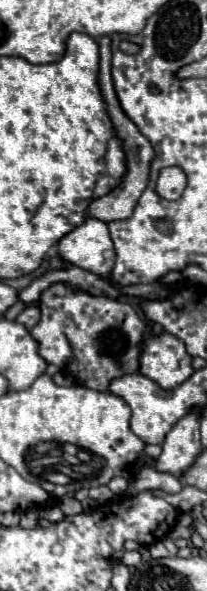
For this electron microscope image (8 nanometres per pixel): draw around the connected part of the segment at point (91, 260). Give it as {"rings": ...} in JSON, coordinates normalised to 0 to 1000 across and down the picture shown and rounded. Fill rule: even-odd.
{"rings":[[[411,367],[411,374],[275,411],[285,431],[343,448],[420,455],[517,472],[556,445],[556,418],[527,401],[517,377]]]}

